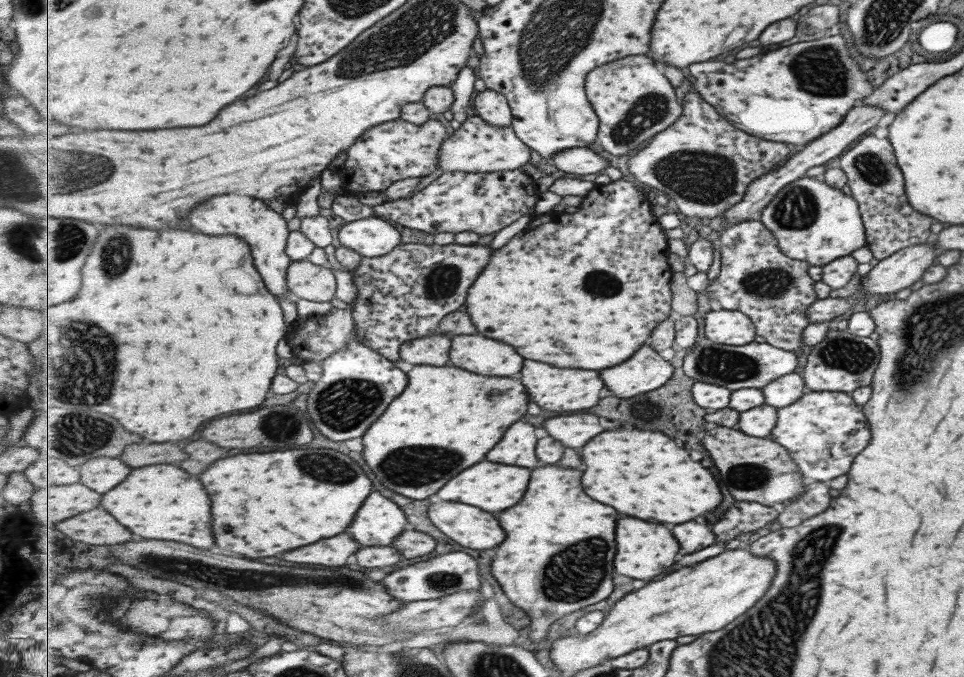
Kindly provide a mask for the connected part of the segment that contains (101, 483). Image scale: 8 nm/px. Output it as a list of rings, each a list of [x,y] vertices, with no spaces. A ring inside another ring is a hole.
[[[90,458],[85,464],[79,466],[81,482],[89,488],[105,494],[107,490],[119,486],[129,476],[129,466],[117,458]]]

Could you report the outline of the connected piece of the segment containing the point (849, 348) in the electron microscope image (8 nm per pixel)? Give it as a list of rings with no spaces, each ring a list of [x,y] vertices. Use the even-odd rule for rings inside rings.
[[[830,328],[825,338],[813,345],[806,357],[803,378],[808,391],[813,392],[853,392],[859,386],[870,384],[880,353],[876,341],[861,338],[846,330]]]

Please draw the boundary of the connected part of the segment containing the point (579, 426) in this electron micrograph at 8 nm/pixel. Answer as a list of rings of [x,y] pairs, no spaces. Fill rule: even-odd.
[[[575,414],[575,416],[551,418],[549,422],[545,422],[545,426],[551,436],[555,436],[555,439],[569,448],[581,448],[589,444],[589,440],[605,432],[599,416],[595,414]]]

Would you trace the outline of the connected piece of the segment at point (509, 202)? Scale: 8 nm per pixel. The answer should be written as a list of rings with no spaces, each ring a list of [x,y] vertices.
[[[521,169],[499,172],[449,171],[443,172],[412,197],[385,201],[375,206],[374,215],[429,234],[497,234],[517,222],[521,216],[532,215],[541,197],[536,180]]]

